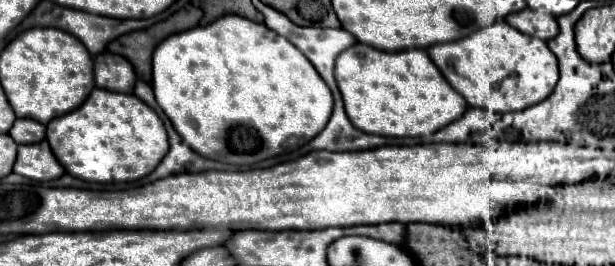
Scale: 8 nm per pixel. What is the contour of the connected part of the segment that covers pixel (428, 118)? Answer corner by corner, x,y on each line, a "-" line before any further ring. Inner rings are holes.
357,42
337,56
335,80
351,124
367,134
395,138
429,136
467,110
463,96
443,80
443,74
425,50
383,52

